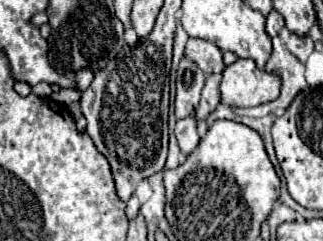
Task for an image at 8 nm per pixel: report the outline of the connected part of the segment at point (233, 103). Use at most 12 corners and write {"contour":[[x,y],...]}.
{"contour":[[237,59],[223,71],[221,101],[255,107],[279,95],[281,79]]}

